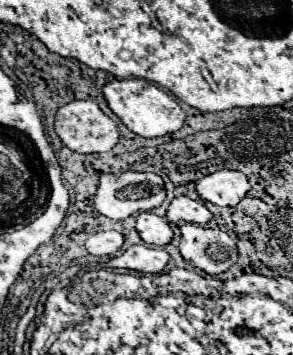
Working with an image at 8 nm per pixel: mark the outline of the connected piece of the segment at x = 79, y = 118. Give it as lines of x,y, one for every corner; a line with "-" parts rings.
73,100
57,110
55,116
55,132
61,142
79,154
93,154
93,152
109,152
119,142
119,128
115,120
105,116
101,108
91,100

